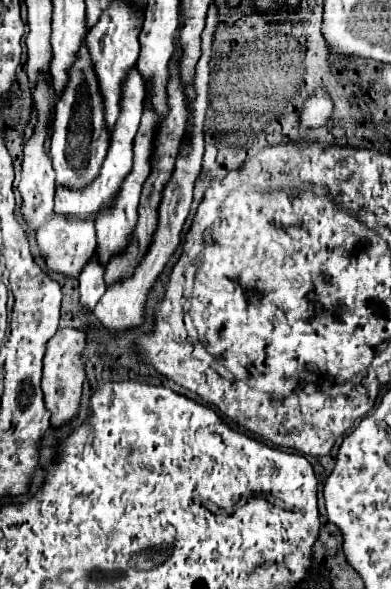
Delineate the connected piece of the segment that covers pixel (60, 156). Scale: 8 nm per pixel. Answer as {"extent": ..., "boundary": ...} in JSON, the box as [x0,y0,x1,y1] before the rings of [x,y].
{"extent":[49,46,109,190],"boundary":[[[83,46],[77,62],[71,68],[69,86],[55,106],[55,126],[49,150],[55,170],[55,186],[69,190],[83,190],[89,186],[99,176],[107,148],[109,136],[105,134],[105,120],[101,114],[101,94],[97,90],[97,78],[89,66],[89,52],[85,52]]]}

